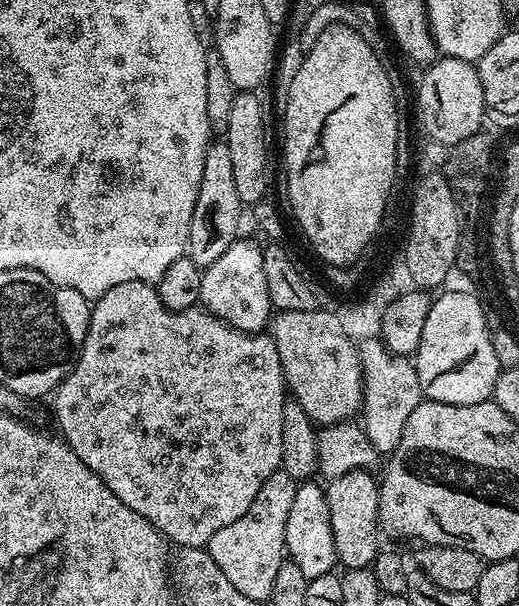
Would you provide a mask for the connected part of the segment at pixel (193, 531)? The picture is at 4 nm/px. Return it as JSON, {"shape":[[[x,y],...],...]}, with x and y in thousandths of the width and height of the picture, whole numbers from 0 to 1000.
{"shape":[[[281,464],[227,467],[227,474],[212,474],[204,487],[183,492],[175,512],[166,559],[146,604],[104,644],[98,657],[96,675],[116,706],[114,719],[123,733],[137,738],[143,751],[150,751],[150,757],[158,757],[158,764],[166,764],[181,784],[198,790],[204,804],[212,804],[212,810],[220,810],[235,830],[243,830],[243,837],[266,843],[266,850],[287,860],[333,901],[349,906],[395,904],[405,889],[428,876],[428,870],[451,863],[451,856],[466,856],[466,850],[482,843],[482,830],[489,830],[497,810],[505,810],[505,797],[513,797],[513,790],[520,790],[520,784],[541,772],[543,672],[551,660],[551,637],[543,599],[536,592],[536,573],[528,573],[528,559],[514,548],[468,550],[391,507],[351,513],[324,510],[299,475]]]}

